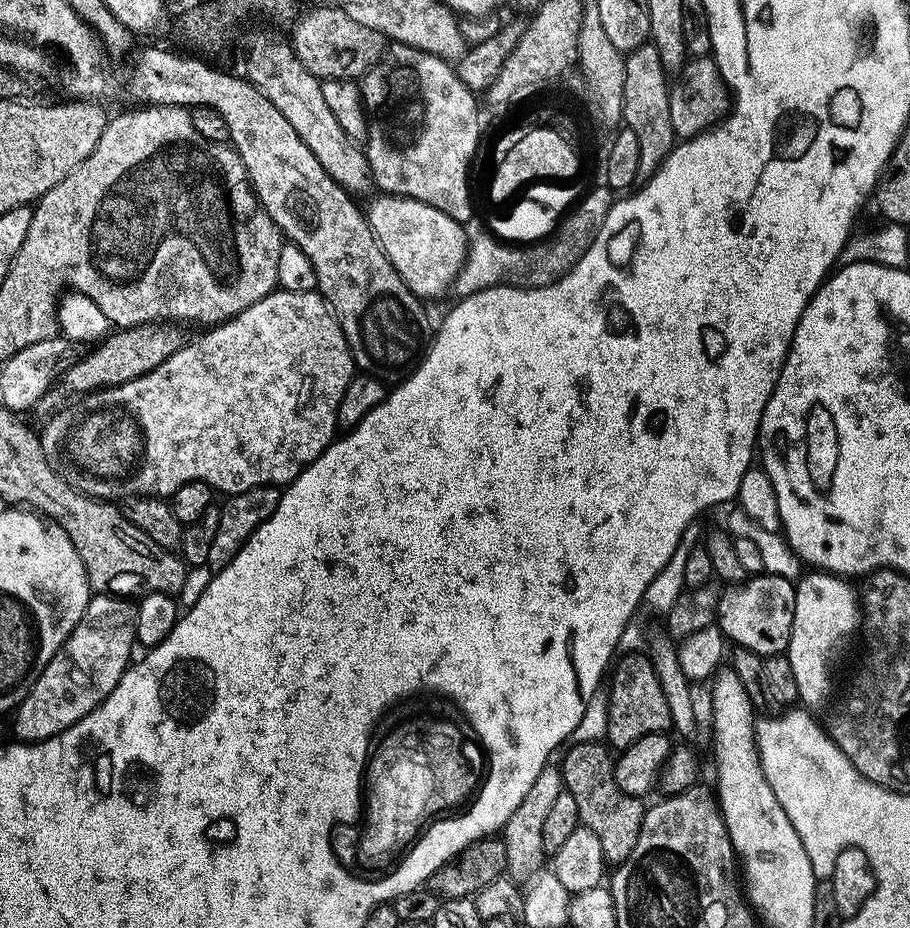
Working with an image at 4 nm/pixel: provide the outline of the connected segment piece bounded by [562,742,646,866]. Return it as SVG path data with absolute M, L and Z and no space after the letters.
M576 742L573 745L562 763L565 789L574 794L581 825L594 830L598 837L605 861L612 866L618 865L628 857L630 850L634 850L634 842L638 842L646 811L645 801L626 794L616 785L614 760L611 755L608 757L609 749L603 743Z

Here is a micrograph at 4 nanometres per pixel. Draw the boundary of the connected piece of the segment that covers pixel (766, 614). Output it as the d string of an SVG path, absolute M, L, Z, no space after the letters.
M764 572L752 574L743 583L729 583L720 593L718 628L733 645L749 648L759 656L770 657L783 653L794 626L796 586L786 577Z

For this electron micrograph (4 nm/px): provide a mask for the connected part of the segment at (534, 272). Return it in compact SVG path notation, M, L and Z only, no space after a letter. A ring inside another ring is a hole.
M577 207L573 211L573 216L567 216L565 215L559 221L558 227L550 236L537 240L536 243L529 243L527 246L500 240L488 230L471 233L468 236L467 271L470 270L476 275L475 283L480 286L496 284L496 278L498 278L498 284L508 285L508 278L514 278L514 276L516 276L515 287L525 290L544 288L547 284L553 284L580 261L580 256L589 246L589 241L581 238L578 233L585 229L586 222L592 217L591 214Z

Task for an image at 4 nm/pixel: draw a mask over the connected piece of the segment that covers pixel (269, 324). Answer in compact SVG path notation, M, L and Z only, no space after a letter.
M273 290L266 296L254 301L253 304L237 312L235 316L217 323L202 331L197 340L189 339L174 354L170 354L170 362L162 366L162 376L166 392L170 394L182 394L182 424L176 424L172 428L172 436L166 440L180 440L180 456L176 458L174 468L164 464L166 478L162 482L164 498L171 498L174 490L186 482L206 482L217 493L224 492L228 496L236 496L251 488L261 486L287 486L298 478L298 474L310 462L317 460L328 449L338 432L336 415L338 414L338 402L342 402L342 394L346 394L346 386L352 381L354 365L352 363L352 351L348 349L348 343L344 337L344 331L336 316L332 313L328 303L320 295L319 291L285 292Z

